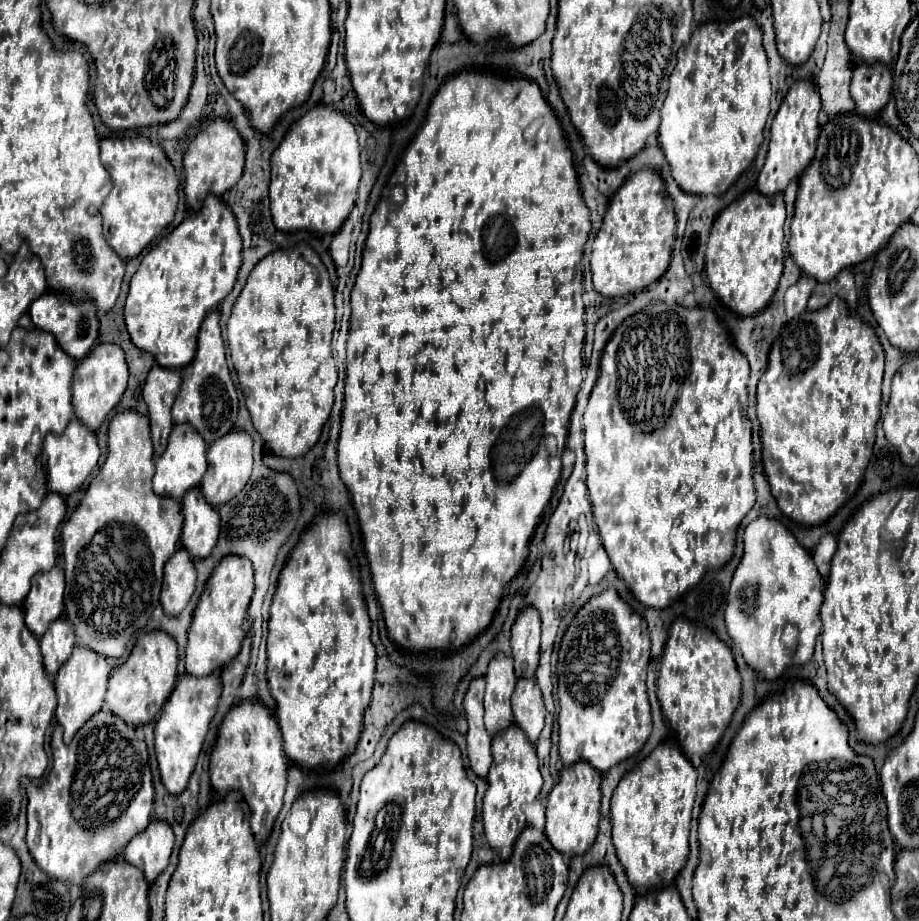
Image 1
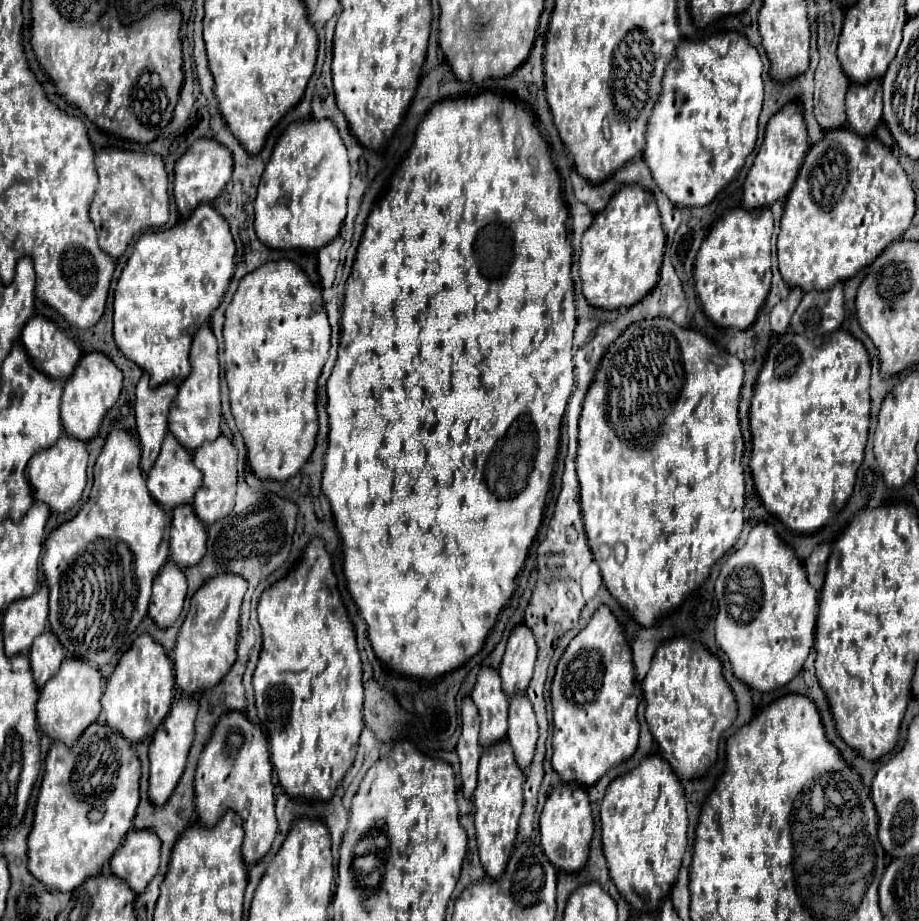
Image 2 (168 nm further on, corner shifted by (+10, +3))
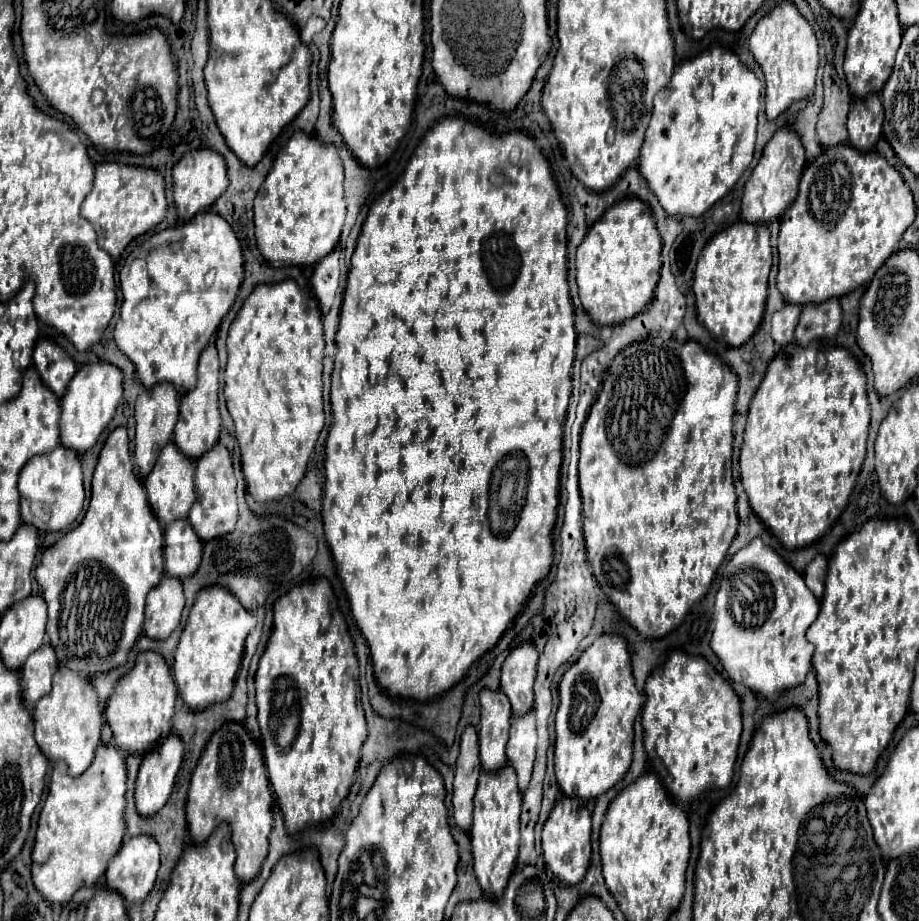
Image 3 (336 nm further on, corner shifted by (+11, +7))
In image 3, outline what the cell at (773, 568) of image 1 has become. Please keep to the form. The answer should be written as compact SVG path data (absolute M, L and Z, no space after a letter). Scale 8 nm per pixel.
M753 539L729 563L733 575L723 575L715 597L715 631L711 649L727 675L765 699L775 699L805 681L811 669L813 645L805 633L819 615L819 603L803 577L761 539Z

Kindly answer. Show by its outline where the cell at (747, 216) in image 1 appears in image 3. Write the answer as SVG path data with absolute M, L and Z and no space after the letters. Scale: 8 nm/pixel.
M737 221L705 245L695 269L693 291L697 299L697 317L709 333L715 333L715 339L723 339L729 347L749 341L765 311L769 271L771 245L769 227L765 223L753 225L747 221Z

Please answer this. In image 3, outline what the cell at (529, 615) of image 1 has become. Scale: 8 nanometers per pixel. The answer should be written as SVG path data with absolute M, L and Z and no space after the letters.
M533 643L515 647L501 667L501 691L511 701L513 717L533 709L533 681L537 673L537 649Z

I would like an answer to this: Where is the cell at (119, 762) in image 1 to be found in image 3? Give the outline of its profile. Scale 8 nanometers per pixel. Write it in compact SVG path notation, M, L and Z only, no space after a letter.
M99 745L93 763L81 777L69 777L65 773L65 765L55 763L49 795L39 815L37 841L33 849L33 867L31 867L33 883L47 903L63 905L71 901L73 893L81 889L81 885L95 885L99 877L107 871L107 865L121 849L121 841L125 835L125 819L123 819L125 791L127 791L125 761L115 747Z

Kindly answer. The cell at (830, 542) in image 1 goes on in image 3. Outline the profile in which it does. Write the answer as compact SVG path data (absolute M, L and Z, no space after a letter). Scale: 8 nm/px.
M817 555L805 571L805 583L811 589L811 593L821 599L823 597L823 589L825 589L825 577L827 577L827 557L825 555Z

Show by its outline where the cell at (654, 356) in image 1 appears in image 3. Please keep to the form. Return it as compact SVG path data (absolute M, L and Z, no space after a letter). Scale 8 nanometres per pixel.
M655 337L655 339L647 339L647 341L643 341L643 343L633 343L631 347L627 347L623 353L619 353L619 355L613 359L613 363L611 363L611 367L609 367L609 371L607 371L607 375L605 375L605 379L603 379L603 389L601 389L597 401L593 403L593 407L591 407L591 411L589 411L589 415L587 415L587 421L583 423L583 431L581 431L581 457L579 457L579 489L581 489L581 499L583 499L583 535L585 535L585 543L587 543L587 561L589 561L591 569L593 569L593 575L595 575L597 581L599 581L601 591L609 597L609 601L615 605L615 609L641 633L643 639L659 639L659 637L665 637L667 633L671 633L675 627L679 627L679 625L683 623L683 619L685 619L685 615L689 613L689 609L691 609L697 601L701 601L701 599L707 595L707 591L709 591L709 587L711 587L711 581L713 581L713 577L715 577L715 573L717 573L717 569L719 569L723 557L727 555L727 549L729 549L731 541L733 541L735 535L737 535L737 527L739 527L739 517L737 517L737 495L735 495L735 485L733 485L733 477L731 477L731 453L733 453L731 447L733 447L735 397L737 397L737 375L735 375L719 357L707 353L707 351L705 351L699 343L695 343L695 341L679 343L679 341L675 341L675 339L663 341L661 337Z

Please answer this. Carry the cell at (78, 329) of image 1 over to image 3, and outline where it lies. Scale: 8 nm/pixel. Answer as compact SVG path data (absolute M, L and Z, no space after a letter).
M39 341L33 353L33 365L41 377L41 381L61 399L65 395L65 389L69 381L73 379L73 373L77 371L77 365L71 361L63 349L51 341Z

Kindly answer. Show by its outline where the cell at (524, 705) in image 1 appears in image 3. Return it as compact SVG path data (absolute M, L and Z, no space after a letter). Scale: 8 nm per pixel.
M529 711L527 715L515 717L511 721L511 735L507 741L507 759L509 759L509 765L517 773L521 793L527 789L529 779L531 779L535 749L537 749L535 717L533 717L533 711Z

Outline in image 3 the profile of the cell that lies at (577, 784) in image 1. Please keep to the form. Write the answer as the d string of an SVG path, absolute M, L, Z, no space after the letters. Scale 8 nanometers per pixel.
M563 797L555 803L543 827L543 857L553 875L565 885L583 881L591 861L591 811L585 801Z

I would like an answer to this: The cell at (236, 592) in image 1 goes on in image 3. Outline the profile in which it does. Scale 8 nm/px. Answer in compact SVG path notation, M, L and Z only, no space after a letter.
M209 587L197 595L173 663L173 679L179 689L179 697L187 707L201 711L213 705L213 701L229 699L229 693L233 691L233 677L237 677L237 669L241 665L245 639L255 625L257 619L243 609L239 599L235 599L227 589Z

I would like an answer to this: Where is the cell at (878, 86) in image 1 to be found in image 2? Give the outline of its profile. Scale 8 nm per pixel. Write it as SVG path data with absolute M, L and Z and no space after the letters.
M872 79L868 83L852 83L846 93L848 125L862 137L872 135L882 119L882 83Z

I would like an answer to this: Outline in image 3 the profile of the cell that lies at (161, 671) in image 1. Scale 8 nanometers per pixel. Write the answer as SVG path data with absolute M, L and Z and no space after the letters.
M139 653L135 667L117 683L113 697L107 703L105 717L113 731L115 743L135 755L149 753L159 741L171 735L171 719L175 715L177 687L165 659L159 653Z

